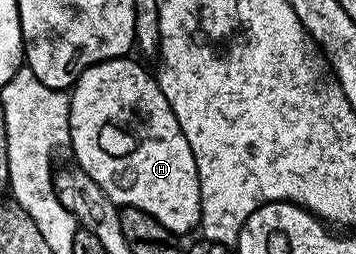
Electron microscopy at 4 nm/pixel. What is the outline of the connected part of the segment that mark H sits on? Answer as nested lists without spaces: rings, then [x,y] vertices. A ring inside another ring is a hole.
[[[131,59],[103,60],[89,66],[70,89],[69,149],[75,155],[74,163],[105,190],[116,206],[145,210],[145,214],[153,214],[161,226],[176,234],[196,231],[201,218],[201,186],[193,150],[189,150],[189,142],[185,142],[165,94],[161,94],[158,79]]]

